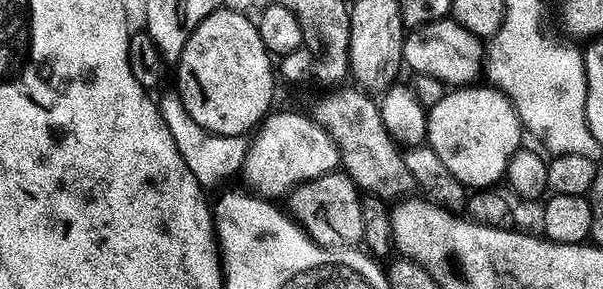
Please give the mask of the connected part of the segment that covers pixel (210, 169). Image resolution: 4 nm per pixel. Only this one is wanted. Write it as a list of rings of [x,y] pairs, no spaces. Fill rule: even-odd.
[[[175,89],[163,92],[161,99],[159,95],[159,106],[167,129],[171,129],[171,137],[175,137],[175,145],[179,145],[183,161],[187,161],[187,169],[195,173],[195,181],[199,181],[203,189],[217,187],[224,179],[240,172],[241,164],[245,161],[245,152],[250,145],[250,140],[245,135],[216,135],[203,129],[203,125],[199,125],[199,121],[195,121],[191,113],[187,113],[181,94]]]

